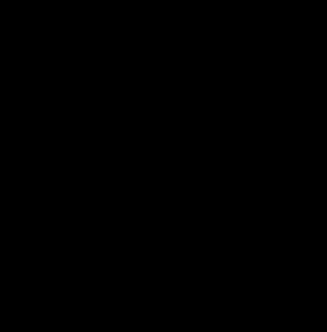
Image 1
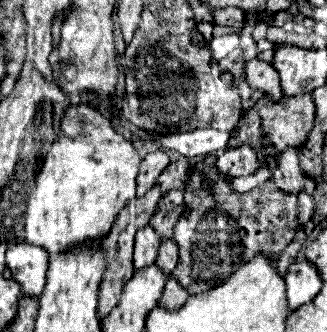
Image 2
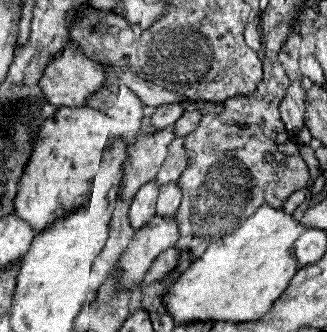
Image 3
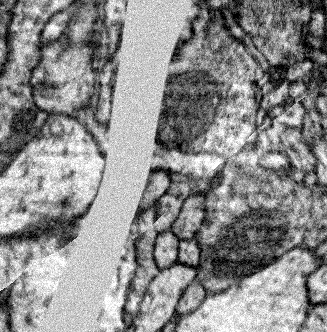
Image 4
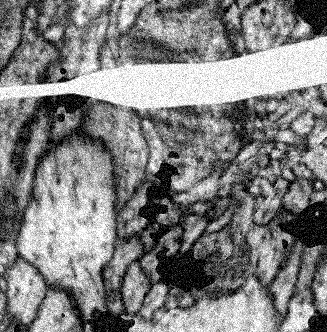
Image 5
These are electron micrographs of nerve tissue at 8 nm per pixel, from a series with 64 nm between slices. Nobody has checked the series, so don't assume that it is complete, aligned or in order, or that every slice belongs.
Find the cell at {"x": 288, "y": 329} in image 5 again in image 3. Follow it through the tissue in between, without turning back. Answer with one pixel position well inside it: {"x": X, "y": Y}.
{"x": 312, "y": 245}

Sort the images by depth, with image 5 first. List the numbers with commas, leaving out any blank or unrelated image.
5, 2, 4, 3

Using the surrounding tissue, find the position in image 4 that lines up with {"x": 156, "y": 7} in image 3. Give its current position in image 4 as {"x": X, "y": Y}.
{"x": 181, "y": 54}

